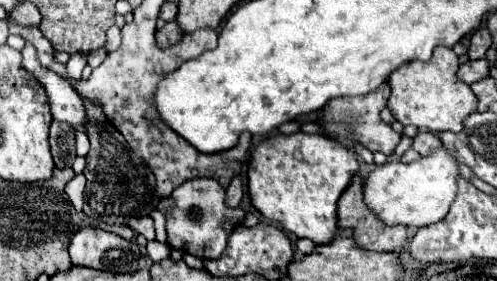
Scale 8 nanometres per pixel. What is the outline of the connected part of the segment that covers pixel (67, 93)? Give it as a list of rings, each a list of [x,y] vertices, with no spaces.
[[[25,42],[25,48],[21,54],[23,54],[23,68],[31,72],[47,92],[47,102],[49,102],[53,120],[69,122],[71,126],[83,124],[85,106],[81,96],[75,92],[75,88],[59,74],[55,74],[53,70],[47,70],[41,62],[37,62],[37,48],[31,42]]]

